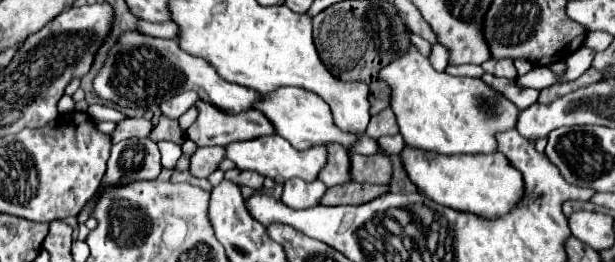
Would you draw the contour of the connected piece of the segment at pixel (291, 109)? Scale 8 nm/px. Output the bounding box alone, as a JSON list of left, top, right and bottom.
[255,86,359,150]

